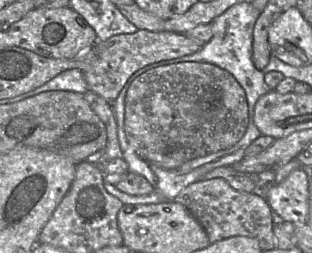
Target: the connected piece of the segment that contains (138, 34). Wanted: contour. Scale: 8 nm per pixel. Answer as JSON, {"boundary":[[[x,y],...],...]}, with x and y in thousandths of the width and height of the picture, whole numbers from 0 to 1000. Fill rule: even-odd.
{"boundary":[[[442,115],[423,134],[365,138],[304,174],[301,249],[269,285],[282,356],[362,415],[388,356],[436,281],[519,237],[548,237],[619,213],[657,174],[606,150],[593,130],[545,123],[487,126]]]}

